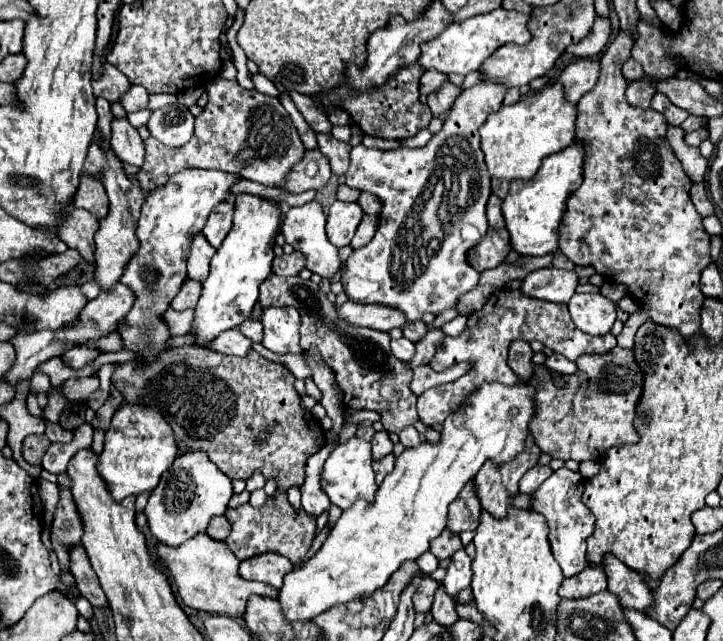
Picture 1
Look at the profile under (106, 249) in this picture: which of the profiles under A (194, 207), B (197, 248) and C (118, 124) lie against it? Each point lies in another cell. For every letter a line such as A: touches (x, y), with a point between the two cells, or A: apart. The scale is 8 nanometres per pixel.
A: touches (136, 237)
B: apart
C: touches (116, 155)

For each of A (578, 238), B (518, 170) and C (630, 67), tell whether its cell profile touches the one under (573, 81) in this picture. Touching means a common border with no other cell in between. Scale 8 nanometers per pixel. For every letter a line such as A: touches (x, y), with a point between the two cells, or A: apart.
A: touches (594, 84)
B: touches (563, 93)
C: apart

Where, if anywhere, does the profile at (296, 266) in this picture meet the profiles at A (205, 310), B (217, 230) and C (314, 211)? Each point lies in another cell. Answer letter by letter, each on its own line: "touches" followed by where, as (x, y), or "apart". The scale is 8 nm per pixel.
A: touches (271, 265)
B: apart
C: touches (303, 256)

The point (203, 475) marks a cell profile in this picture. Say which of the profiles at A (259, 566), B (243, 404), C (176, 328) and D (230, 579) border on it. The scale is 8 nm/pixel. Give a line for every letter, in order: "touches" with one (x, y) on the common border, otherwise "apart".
A: apart
B: touches (210, 461)
C: apart
D: touches (181, 543)

